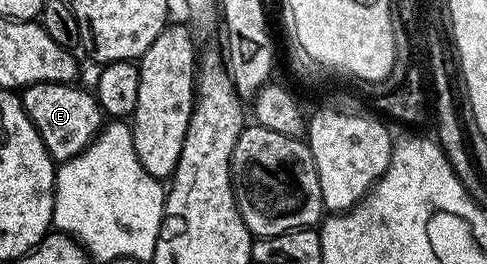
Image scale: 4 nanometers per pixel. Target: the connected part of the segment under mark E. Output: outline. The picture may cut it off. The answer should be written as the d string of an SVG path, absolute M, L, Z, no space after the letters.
M46 80L40 84L29 84L21 92L23 109L33 122L37 134L41 134L45 150L56 162L68 160L84 152L105 124L105 113L99 107L99 99L94 91L87 89L86 92L77 85L75 82L58 84Z

